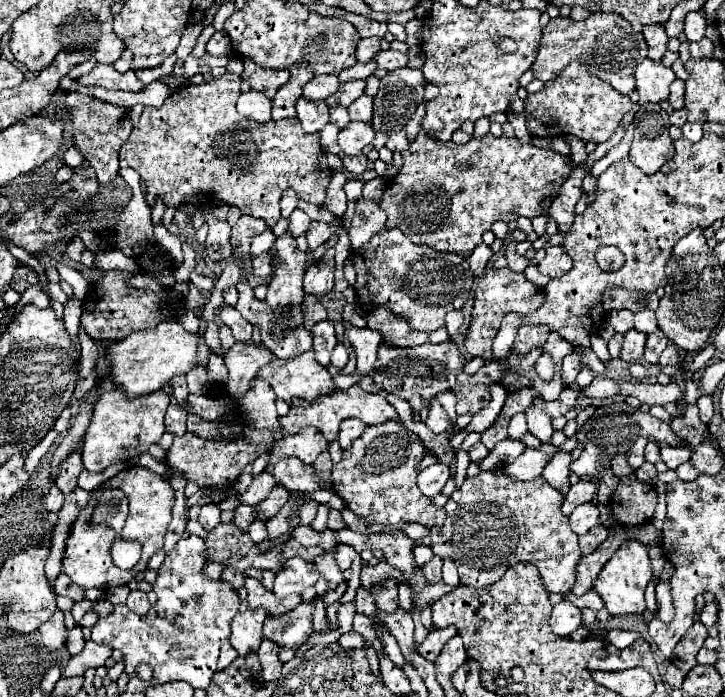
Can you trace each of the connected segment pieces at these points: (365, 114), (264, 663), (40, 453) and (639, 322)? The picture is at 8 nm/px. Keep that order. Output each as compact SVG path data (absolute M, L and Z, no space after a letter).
M361 95L361 97L349 107L349 115L351 115L351 121L371 123L371 117L373 117L373 97Z
M263 639L261 647L257 651L259 663L261 663L261 673L263 673L263 681L277 681L281 675L281 661L279 661L279 651L281 647L275 645L273 641Z
M55 430L49 431L47 435L36 445L34 446L29 452L27 459L25 460L25 471L32 475L42 457L48 454L51 450L51 446L54 444L55 439L59 436L59 433Z
M643 309L635 313L635 329L643 333L653 333L657 329L657 317L651 309Z

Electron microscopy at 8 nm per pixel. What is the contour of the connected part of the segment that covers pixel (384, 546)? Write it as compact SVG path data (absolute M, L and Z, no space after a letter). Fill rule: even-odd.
M348 528L341 530L331 530L333 533L333 541L337 539L343 543L351 545L358 553L367 549L381 549L385 553L385 561L391 563L393 567L401 569L405 573L405 577L409 579L413 573L413 539L409 539L405 533L397 533L397 531L387 531L387 533L357 533ZM355 543L363 543L363 545L355 545Z

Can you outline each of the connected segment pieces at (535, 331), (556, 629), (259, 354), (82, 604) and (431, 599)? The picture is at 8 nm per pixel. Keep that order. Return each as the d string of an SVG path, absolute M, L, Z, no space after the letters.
M523 325L515 337L515 345L511 347L511 353L523 357L531 349L541 347L549 337L549 329L543 325Z
M561 601L559 605L553 607L549 625L555 635L567 637L581 625L581 611L575 605L571 605L569 601Z
M235 343L223 359L227 369L261 369L273 361L275 355L267 351L265 345L257 347L255 343Z
M81 599L81 601L77 601L75 605L73 605L73 609L71 609L71 615L73 615L73 619L79 623L79 619L85 615L85 611L89 611L91 607L95 607L95 603L93 601L87 601L87 599Z
M427 583L425 585L425 589L423 589L423 593L415 599L415 605L417 605L417 609L421 611L425 605L431 605L431 603L435 603L437 599L441 599L445 593L449 593L449 591L453 591L455 587L453 585L447 585L447 583L437 583L437 585L431 585L431 583Z

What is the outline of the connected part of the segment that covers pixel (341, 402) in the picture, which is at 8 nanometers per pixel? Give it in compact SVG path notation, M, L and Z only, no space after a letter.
M353 385L351 389L343 391L339 389L337 393L329 393L329 395L323 395L323 397L317 397L315 401L303 401L303 399L295 399L291 403L291 409L285 417L279 417L279 425L281 425L281 433L283 435L295 435L299 429L307 427L307 425L313 425L317 427L323 437L327 441L333 441L337 439L337 433L339 433L339 423L343 419L349 419L349 417L355 417L355 419L361 419L365 421L367 425L377 425L377 423L383 423L387 419L397 419L397 411L387 403L385 397L381 395L371 395L371 393L365 393L359 385Z

